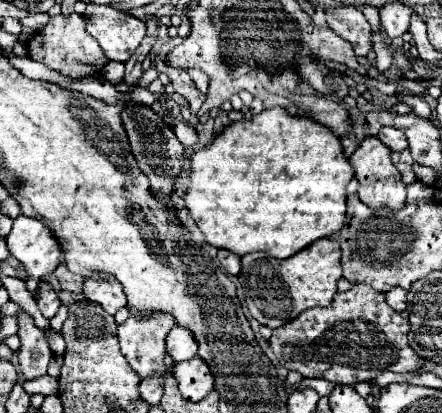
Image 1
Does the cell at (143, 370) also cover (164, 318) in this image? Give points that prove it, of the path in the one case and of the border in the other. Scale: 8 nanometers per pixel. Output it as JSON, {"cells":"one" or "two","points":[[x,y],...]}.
{"cells":"one","points":[[147,342]]}

